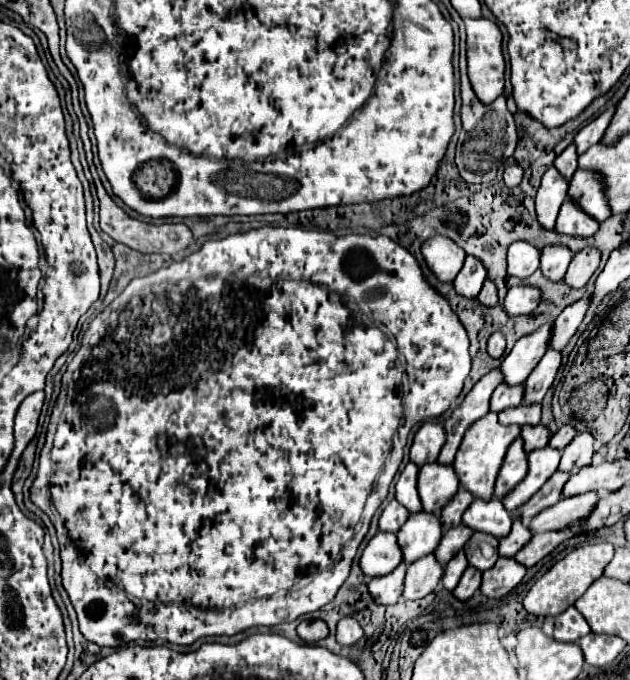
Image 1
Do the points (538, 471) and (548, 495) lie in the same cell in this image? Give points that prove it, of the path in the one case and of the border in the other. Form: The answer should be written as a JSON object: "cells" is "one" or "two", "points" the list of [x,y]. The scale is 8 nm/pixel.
{"cells":"two","points":[[510,513],[513,513],[525,502],[528,502],[533,497],[533,494],[536,494],[543,487],[543,484],[557,471]]}

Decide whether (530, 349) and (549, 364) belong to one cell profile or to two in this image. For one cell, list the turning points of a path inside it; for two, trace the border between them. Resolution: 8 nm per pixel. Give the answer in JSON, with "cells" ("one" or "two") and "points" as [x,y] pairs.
{"cells":"two","points":[[524,385],[529,374],[535,369],[539,360],[548,350]]}

